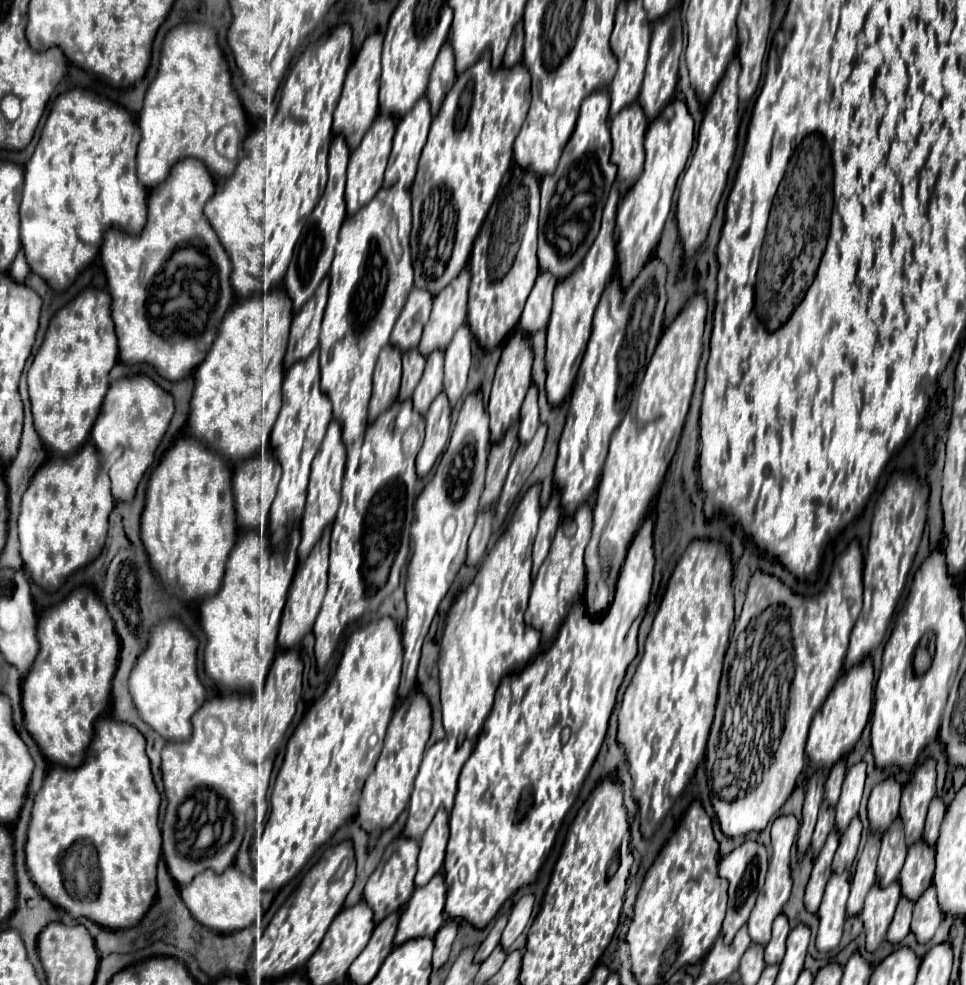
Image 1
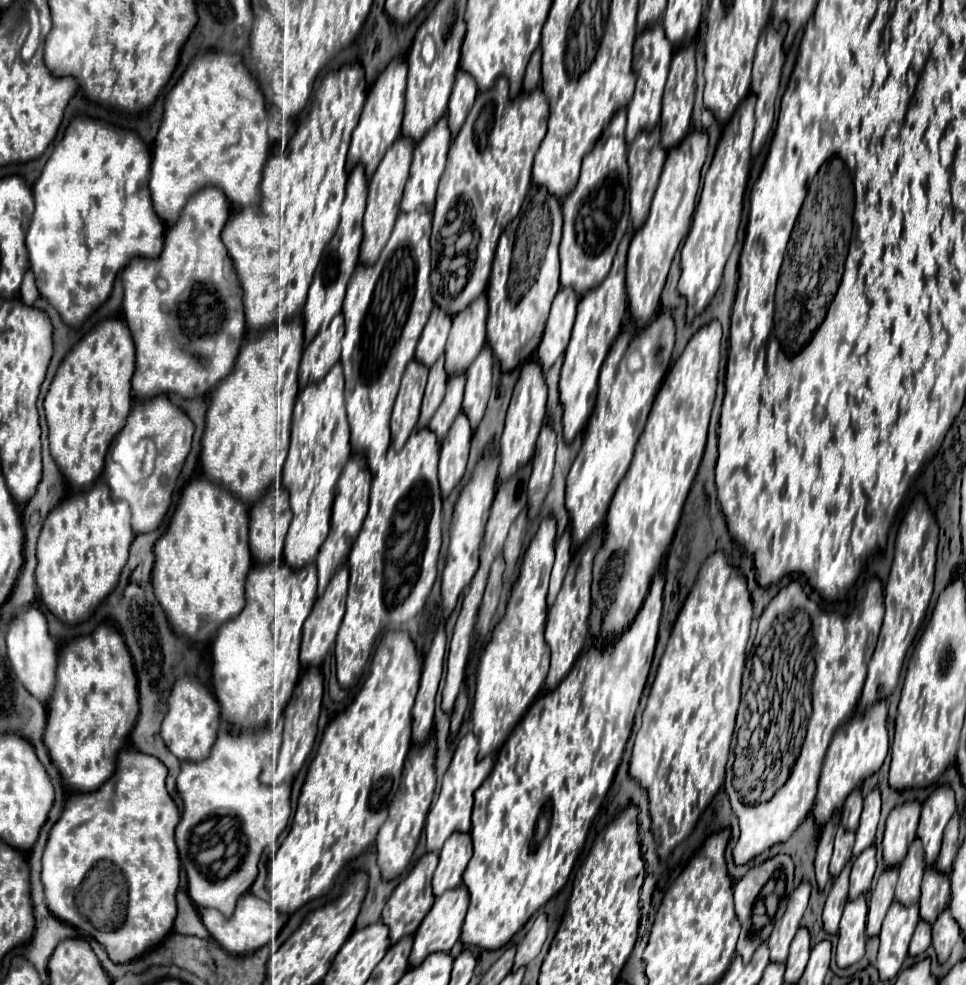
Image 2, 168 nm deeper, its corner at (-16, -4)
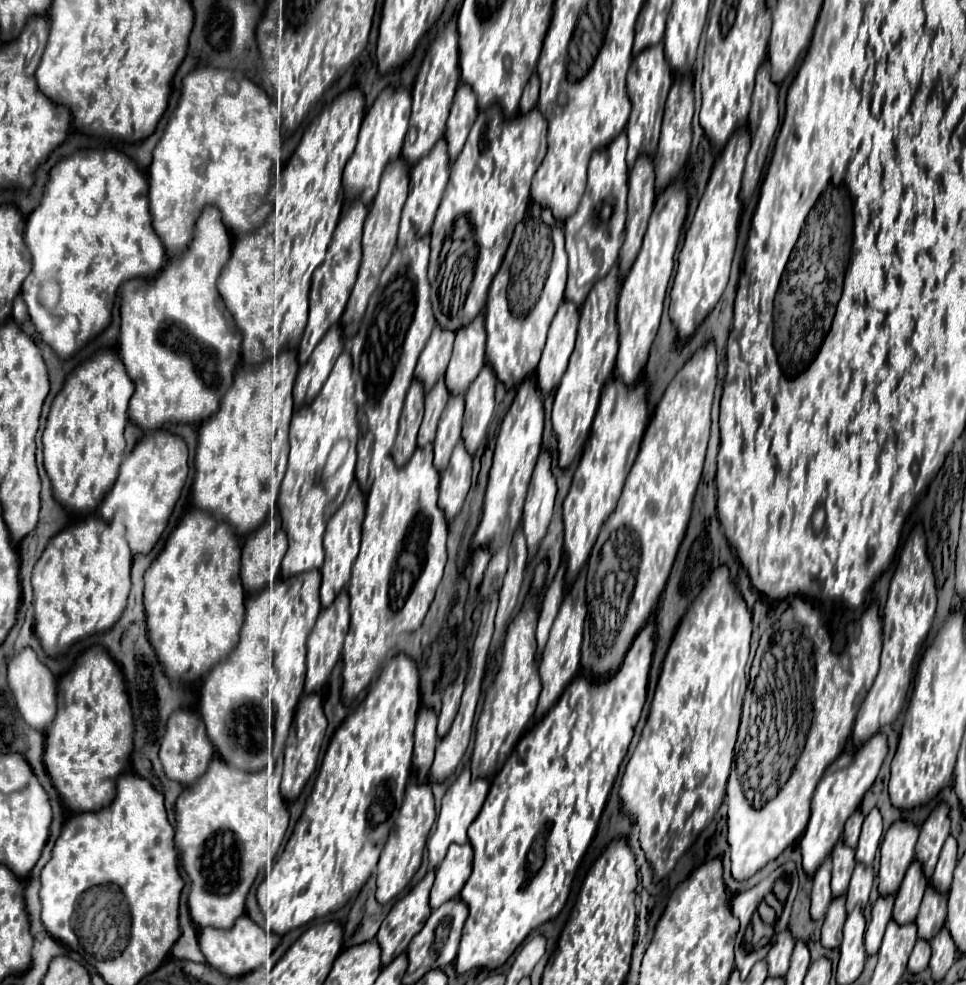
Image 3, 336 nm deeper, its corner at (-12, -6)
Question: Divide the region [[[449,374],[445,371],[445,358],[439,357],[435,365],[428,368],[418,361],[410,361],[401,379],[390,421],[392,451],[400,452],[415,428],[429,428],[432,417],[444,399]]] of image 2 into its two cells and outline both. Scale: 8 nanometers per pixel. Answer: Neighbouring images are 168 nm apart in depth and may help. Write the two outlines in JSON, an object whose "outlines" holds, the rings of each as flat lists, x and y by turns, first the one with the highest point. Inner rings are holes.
{"outlines":[[[439,357,435,365,429,368,425,393,421,403,420,418,417,428,429,428,432,417,444,399,449,374,445,371,445,358]],[[410,361,401,379,390,421,392,451,400,452,410,434,417,428,429,368]]]}

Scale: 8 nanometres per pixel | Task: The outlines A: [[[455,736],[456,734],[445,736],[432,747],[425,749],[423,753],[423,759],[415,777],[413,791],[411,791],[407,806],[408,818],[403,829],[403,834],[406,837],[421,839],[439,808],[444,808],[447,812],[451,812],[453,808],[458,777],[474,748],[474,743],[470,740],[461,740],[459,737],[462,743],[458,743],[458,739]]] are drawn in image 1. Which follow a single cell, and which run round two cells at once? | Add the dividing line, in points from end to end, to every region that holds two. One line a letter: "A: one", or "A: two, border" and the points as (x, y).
A: one

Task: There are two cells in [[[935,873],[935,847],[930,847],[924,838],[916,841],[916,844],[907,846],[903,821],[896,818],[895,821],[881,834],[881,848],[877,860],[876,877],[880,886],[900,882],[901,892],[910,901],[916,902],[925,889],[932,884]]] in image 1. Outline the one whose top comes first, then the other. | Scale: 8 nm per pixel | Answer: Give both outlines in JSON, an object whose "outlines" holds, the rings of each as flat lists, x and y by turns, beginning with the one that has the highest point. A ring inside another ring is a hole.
{"outlines":[[[896,818,895,821,881,834,881,848,877,860,876,877,880,886,899,881,899,875,907,857,907,842,903,821]],[[924,838,907,846,907,857,899,875,902,895,916,902,932,884,934,873,935,847,930,847]]]}

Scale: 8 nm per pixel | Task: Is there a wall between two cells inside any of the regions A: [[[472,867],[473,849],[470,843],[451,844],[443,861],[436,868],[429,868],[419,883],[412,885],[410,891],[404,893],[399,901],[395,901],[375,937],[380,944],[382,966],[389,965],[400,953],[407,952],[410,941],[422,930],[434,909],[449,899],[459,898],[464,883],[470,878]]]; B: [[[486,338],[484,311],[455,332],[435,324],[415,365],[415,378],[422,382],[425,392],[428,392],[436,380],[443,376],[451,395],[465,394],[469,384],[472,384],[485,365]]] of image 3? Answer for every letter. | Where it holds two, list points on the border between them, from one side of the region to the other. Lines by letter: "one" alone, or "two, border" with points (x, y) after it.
A: two, border (435, 868), (434, 879), (428, 894), (428, 903), (433, 909)
B: two, border (455, 332), (450, 354), (444, 376)

